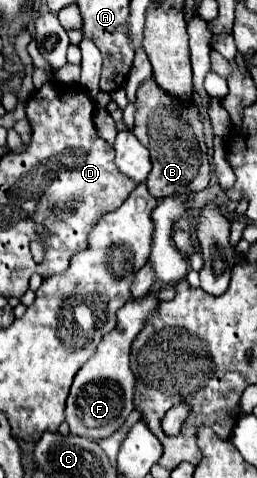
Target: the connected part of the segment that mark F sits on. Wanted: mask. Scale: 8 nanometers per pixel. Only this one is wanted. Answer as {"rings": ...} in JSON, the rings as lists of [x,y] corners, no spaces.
{"rings":[[[150,289],[142,301],[130,299],[118,311],[116,327],[102,337],[96,355],[90,357],[76,373],[66,401],[66,423],[70,425],[72,435],[100,441],[110,437],[126,423],[130,411],[134,409],[134,393],[136,393],[136,379],[130,369],[130,345],[136,339],[136,335],[144,329],[146,319],[154,315],[156,307],[158,307],[156,289]]]}

